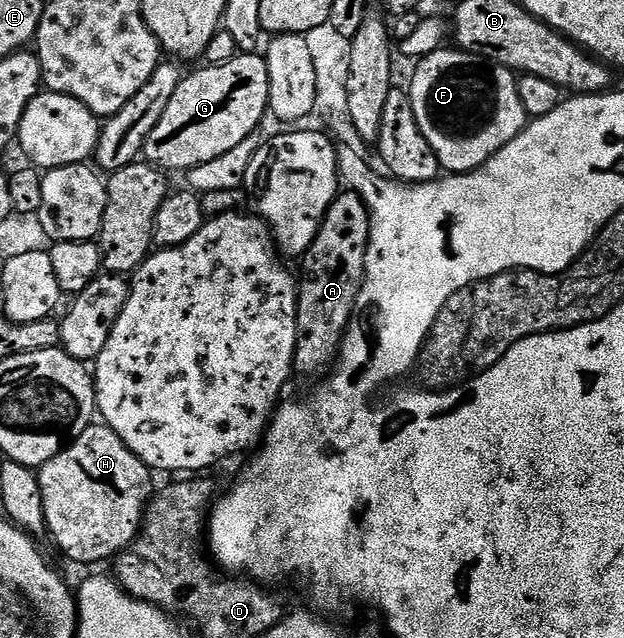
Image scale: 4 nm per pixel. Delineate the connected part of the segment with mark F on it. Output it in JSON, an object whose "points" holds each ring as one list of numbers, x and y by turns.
{"points":[[456,47,439,48,418,60,418,71,407,92,419,123,419,131,423,131,423,139,431,143,431,151,435,151,442,170,454,174,478,169,525,129,527,118,523,99,519,99,517,79,518,74,505,65,497,65,486,57,466,53]]}

